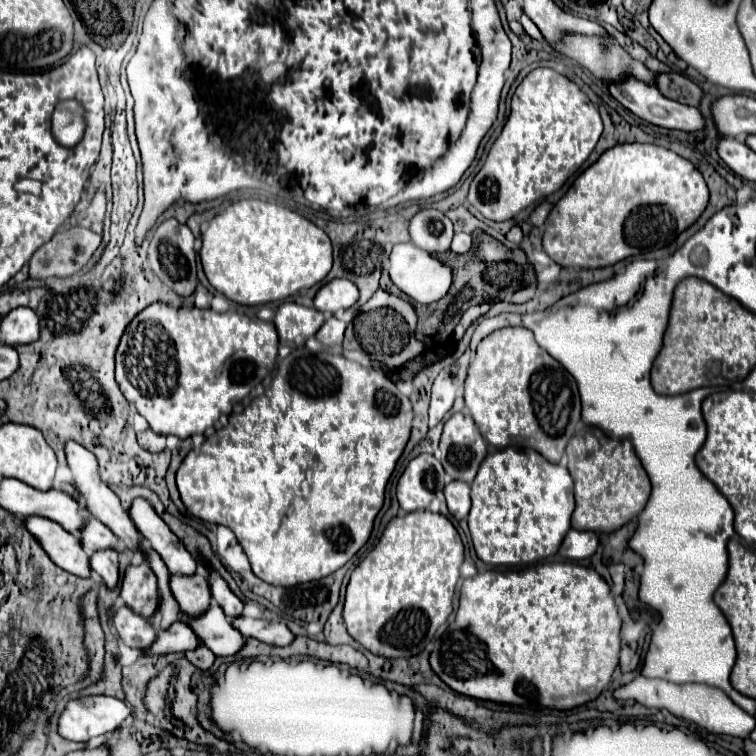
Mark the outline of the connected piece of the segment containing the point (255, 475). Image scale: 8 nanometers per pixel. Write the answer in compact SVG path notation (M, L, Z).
M296 348L290 356L286 356L284 360L278 362L278 372L276 372L276 378L272 380L272 386L260 398L256 398L242 414L234 414L226 428L217 430L214 436L206 438L206 442L202 444L202 448L198 452L194 452L194 450L188 452L182 466L178 468L176 484L180 490L182 502L194 516L198 516L206 522L212 522L212 524L224 524L236 534L240 546L244 548L244 552L252 564L252 572L260 580L264 580L272 586L296 586L296 584L320 580L320 578L326 578L328 574L336 572L338 568L342 568L368 542L372 526L374 526L374 518L384 504L386 484L388 484L388 480L396 468L396 462L402 456L406 442L410 438L412 420L414 420L414 412L412 412L410 400L394 386L394 382L384 372L366 370L358 362L352 362L344 356L322 354L322 352L316 354L306 348Z

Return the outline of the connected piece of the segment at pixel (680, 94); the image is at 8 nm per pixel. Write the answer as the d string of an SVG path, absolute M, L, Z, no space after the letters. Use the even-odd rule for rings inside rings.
M676 72L660 74L658 90L664 96L668 96L668 98L680 102L680 104L688 104L688 106L700 106L700 100L702 100L702 94L704 94L702 88L700 86L696 88L696 84L690 78L682 76L682 74L676 74Z

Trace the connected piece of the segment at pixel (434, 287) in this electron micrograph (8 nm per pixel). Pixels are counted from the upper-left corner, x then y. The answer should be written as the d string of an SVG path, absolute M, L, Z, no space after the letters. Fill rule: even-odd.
M404 242L396 244L390 254L390 278L414 302L434 304L448 294L448 288L452 284L452 270L426 250L416 248L412 242Z

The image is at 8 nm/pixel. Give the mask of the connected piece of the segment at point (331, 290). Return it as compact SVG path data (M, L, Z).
M334 278L318 290L314 298L314 308L334 314L336 310L346 310L354 306L358 302L358 296L360 292L354 282L350 282L348 278Z

